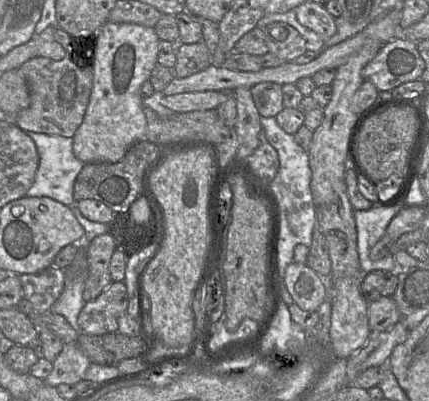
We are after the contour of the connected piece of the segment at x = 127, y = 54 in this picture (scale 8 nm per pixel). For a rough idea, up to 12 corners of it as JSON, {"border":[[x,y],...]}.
{"border":[[107,21],[81,56],[93,70],[73,136],[86,163],[145,139],[153,27]]}

